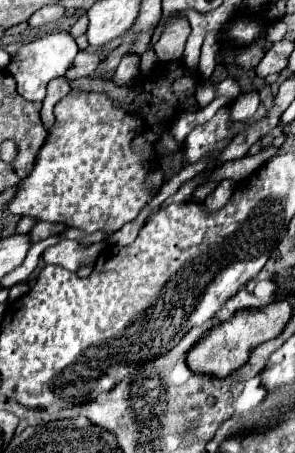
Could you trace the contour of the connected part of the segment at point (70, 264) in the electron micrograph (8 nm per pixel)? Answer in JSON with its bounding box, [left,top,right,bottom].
[42,240,104,272]

